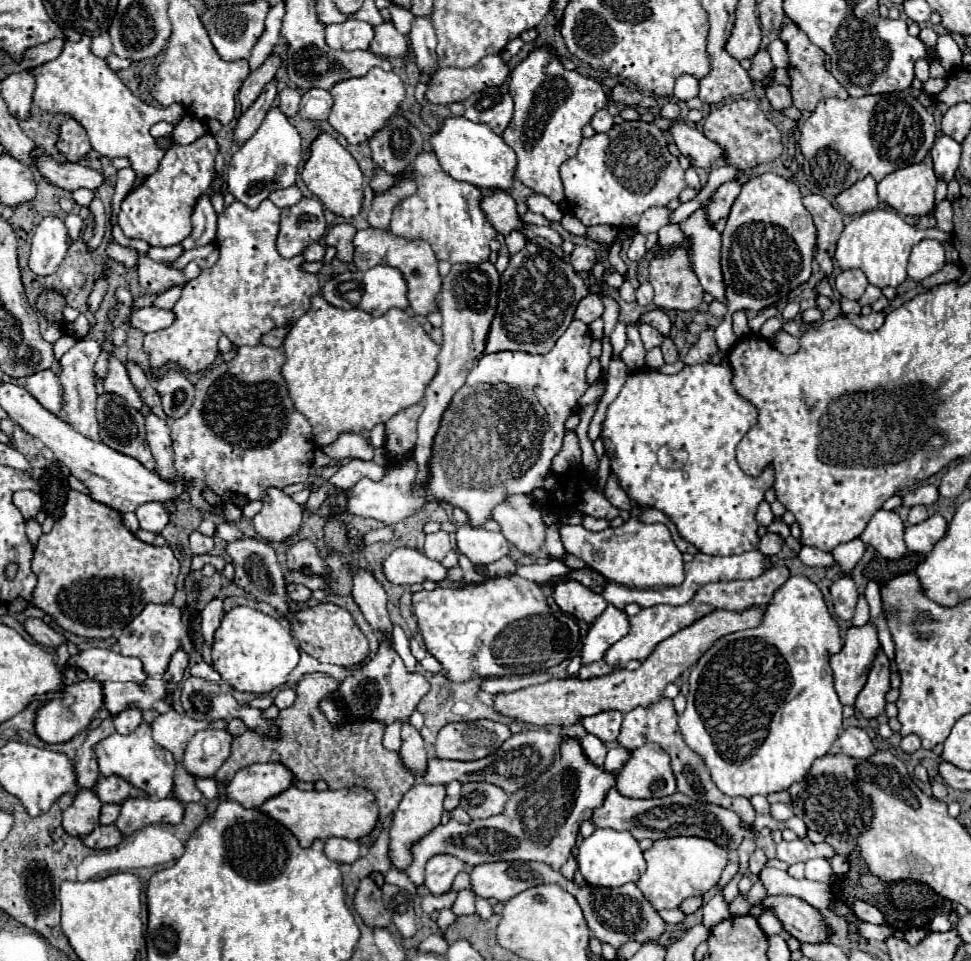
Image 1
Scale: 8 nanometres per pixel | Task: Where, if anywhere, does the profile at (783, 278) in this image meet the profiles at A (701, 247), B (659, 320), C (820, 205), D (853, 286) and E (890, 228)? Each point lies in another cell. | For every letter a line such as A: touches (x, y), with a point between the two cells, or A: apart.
A: touches (725, 289)
B: apart
C: touches (812, 221)
D: apart
E: apart

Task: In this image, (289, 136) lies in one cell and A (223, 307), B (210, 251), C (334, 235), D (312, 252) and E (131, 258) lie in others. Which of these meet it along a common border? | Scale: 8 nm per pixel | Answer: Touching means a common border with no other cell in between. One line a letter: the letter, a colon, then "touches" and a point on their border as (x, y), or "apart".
A: touches (249, 207)
B: apart
C: apart
D: apart
E: apart

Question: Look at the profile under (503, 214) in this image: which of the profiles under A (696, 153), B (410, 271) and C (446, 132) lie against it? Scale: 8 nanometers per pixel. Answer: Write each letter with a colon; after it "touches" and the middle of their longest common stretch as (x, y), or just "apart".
A: apart
B: apart
C: touches (497, 189)

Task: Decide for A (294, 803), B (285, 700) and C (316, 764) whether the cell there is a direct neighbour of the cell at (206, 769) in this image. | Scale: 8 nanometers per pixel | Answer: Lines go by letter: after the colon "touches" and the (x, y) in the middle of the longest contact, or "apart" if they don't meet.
A: apart
B: apart
C: touches (227, 759)

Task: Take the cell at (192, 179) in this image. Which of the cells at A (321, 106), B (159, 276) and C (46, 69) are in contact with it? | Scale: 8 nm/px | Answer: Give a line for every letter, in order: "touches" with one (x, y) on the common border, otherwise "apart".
A: apart
B: touches (130, 238)
C: touches (156, 168)

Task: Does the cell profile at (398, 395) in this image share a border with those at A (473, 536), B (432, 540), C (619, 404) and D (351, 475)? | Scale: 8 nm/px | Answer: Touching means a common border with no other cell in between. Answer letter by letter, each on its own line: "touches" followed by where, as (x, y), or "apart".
A: apart
B: apart
C: apart
D: apart

